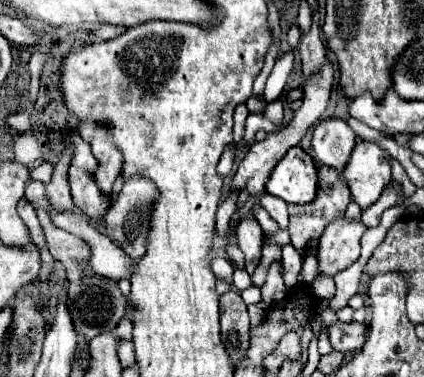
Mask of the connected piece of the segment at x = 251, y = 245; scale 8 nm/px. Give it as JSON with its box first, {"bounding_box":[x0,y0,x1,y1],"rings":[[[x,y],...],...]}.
{"bounding_box":[235,214,265,274],"rings":[[[247,214],[241,218],[235,234],[237,234],[237,244],[241,252],[245,254],[245,270],[253,274],[261,260],[261,248],[265,244],[265,234],[253,214]]]}

